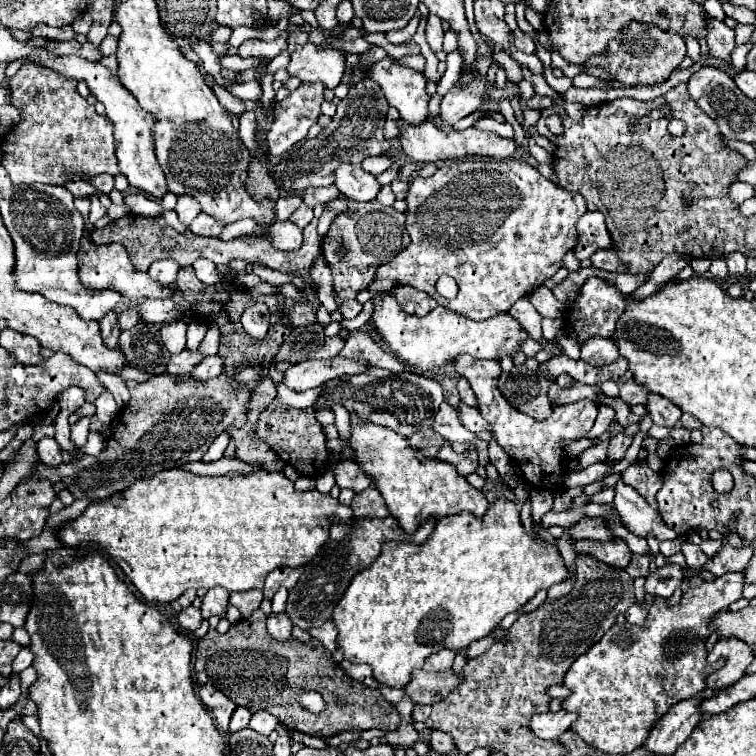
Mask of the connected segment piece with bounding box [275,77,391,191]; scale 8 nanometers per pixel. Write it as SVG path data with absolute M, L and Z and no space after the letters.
M365 77L349 89L349 95L337 105L337 113L331 117L331 123L315 137L305 141L301 147L295 147L287 159L275 165L275 175L283 183L283 189L303 191L307 187L329 187L333 185L333 171L341 161L361 163L367 157L383 155L391 147L391 139L383 135L383 125L387 121L387 101L385 93L377 89L373 79Z

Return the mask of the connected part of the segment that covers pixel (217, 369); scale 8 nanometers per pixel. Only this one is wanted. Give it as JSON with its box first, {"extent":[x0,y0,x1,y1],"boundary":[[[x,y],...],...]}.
{"extent":[193,355,223,381],"boundary":[[[213,355],[213,357],[207,357],[203,359],[195,369],[193,369],[193,377],[195,379],[201,379],[201,381],[207,381],[211,377],[219,377],[223,373],[223,357],[221,355]]]}

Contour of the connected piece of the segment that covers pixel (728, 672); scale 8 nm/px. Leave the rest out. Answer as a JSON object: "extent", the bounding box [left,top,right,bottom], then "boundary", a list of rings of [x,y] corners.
{"extent":[707,637,753,689],"boundary":[[[725,637],[719,639],[709,653],[709,661],[717,659],[725,659],[725,665],[707,677],[709,689],[723,689],[737,683],[745,675],[745,669],[753,663],[753,649],[745,641]]]}

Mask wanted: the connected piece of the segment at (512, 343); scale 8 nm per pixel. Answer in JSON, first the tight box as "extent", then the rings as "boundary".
{"extent":[371,295,529,373],"boundary":[[[391,295],[375,297],[375,303],[377,307],[371,317],[371,323],[383,337],[385,347],[391,353],[395,353],[401,361],[405,361],[411,369],[421,373],[443,367],[445,363],[453,361],[459,353],[469,353],[475,359],[495,359],[495,361],[501,361],[503,357],[515,357],[517,351],[523,347],[525,339],[529,337],[521,323],[517,323],[509,313],[501,313],[485,321],[473,321],[447,307],[437,307],[427,317],[421,319],[405,315]]]}

